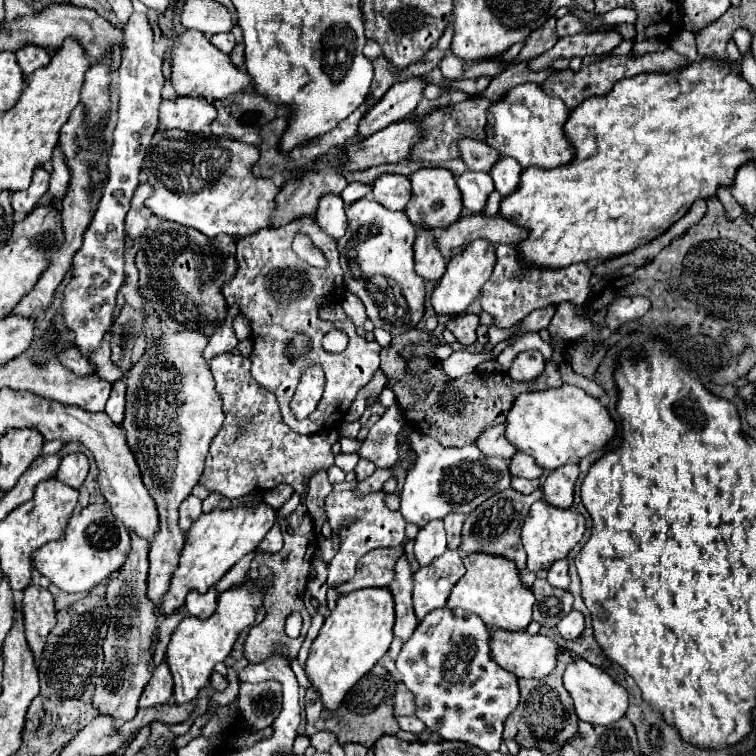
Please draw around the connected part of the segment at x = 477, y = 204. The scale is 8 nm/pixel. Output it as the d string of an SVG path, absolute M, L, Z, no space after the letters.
M467 170L457 178L457 186L463 196L463 206L469 212L481 212L489 194L495 190L493 180L487 172Z

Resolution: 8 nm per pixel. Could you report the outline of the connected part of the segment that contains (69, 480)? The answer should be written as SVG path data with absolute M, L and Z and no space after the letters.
M75 452L75 454L63 456L55 478L65 482L65 484L69 484L71 488L79 488L83 484L83 480L85 480L87 472L89 472L87 456L81 454L81 452Z

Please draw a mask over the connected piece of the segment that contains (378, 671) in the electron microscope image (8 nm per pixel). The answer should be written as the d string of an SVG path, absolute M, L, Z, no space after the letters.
M377 664L377 666L373 666L371 672L367 672L363 676L361 682L357 682L351 688L351 692L347 694L341 710L337 710L337 712L323 708L319 694L313 688L309 688L307 694L305 694L307 736L313 736L319 730L331 730L333 734L337 734L337 740L339 740L341 746L345 742L359 742L359 744L371 748L371 742L375 742L377 736L383 734L383 730L401 730L397 720L395 720L395 712L393 712L395 686L397 686L397 682L393 680L393 676L381 664Z

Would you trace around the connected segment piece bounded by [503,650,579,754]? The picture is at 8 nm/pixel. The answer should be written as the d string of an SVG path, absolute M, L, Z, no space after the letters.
M563 650L557 658L557 668L555 672L551 672L551 676L545 676L541 680L519 680L521 700L517 710L505 720L505 738L515 740L523 748L539 748L543 754L551 754L559 750L567 740L571 740L571 736L575 736L579 718L575 714L573 700L563 686L563 672L567 664L571 664L571 660L571 654Z

